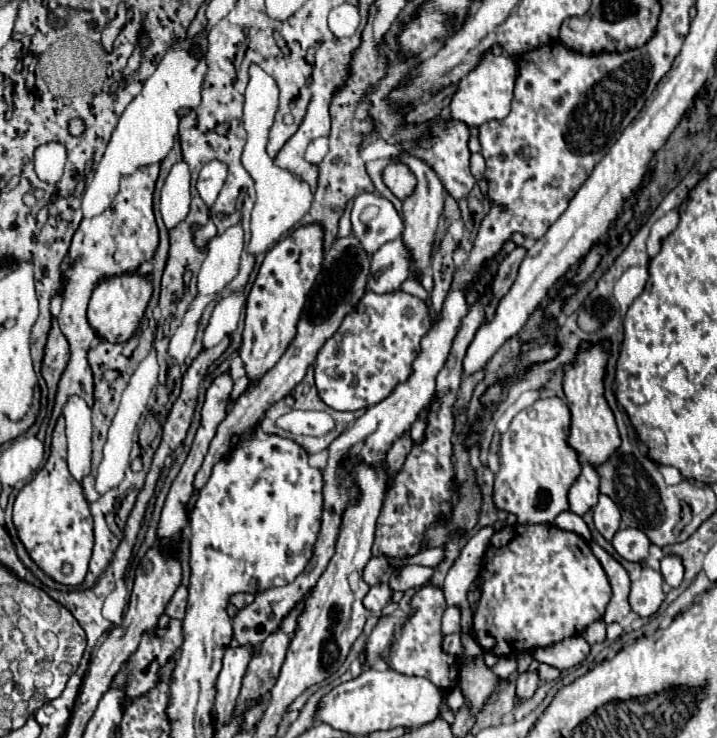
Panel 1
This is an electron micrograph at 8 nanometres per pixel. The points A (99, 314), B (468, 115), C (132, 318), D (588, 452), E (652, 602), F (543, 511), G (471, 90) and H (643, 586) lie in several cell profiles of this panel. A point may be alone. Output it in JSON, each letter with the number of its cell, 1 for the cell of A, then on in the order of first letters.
{"A":1,"B":2,"C":1,"D":3,"E":4,"F":5,"G":2,"H":4}

